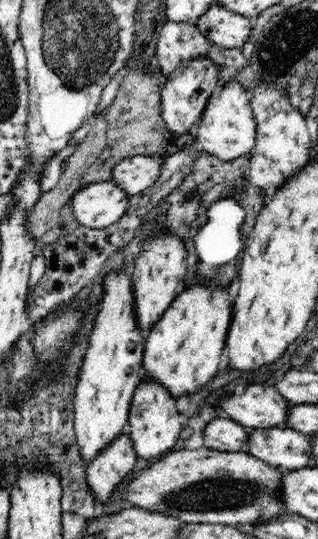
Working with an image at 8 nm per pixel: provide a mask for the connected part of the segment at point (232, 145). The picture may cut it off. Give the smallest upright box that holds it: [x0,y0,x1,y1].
[194,80,258,162]

